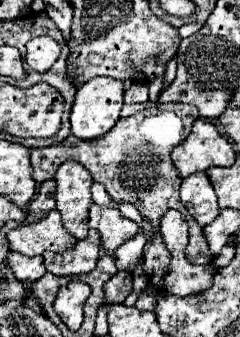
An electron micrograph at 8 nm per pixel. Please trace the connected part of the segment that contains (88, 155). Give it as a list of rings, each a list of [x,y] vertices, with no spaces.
[[[154,104],[148,110],[142,110],[134,116],[128,118],[120,118],[116,122],[116,126],[96,138],[96,140],[80,140],[74,134],[70,134],[68,138],[64,138],[60,144],[54,146],[46,146],[46,148],[32,148],[30,150],[30,162],[34,168],[34,180],[36,182],[44,182],[44,180],[52,180],[58,166],[64,164],[66,160],[76,160],[82,166],[86,166],[94,178],[94,182],[100,182],[106,192],[110,194],[110,198],[114,202],[130,202],[138,208],[138,212],[152,224],[152,242],[148,242],[144,246],[144,274],[148,276],[148,280],[154,284],[156,280],[162,280],[164,274],[168,274],[168,266],[170,266],[170,252],[164,246],[164,240],[160,236],[160,218],[166,214],[168,208],[180,210],[190,226],[190,242],[186,246],[186,258],[192,264],[210,264],[212,262],[212,252],[208,248],[206,236],[202,232],[202,226],[196,224],[196,220],[186,212],[184,204],[180,202],[178,196],[178,188],[182,184],[182,176],[178,174],[170,152],[176,144],[180,144],[182,140],[186,140],[186,136],[192,130],[194,120],[198,118],[198,110],[196,106],[188,106],[188,104]]]

